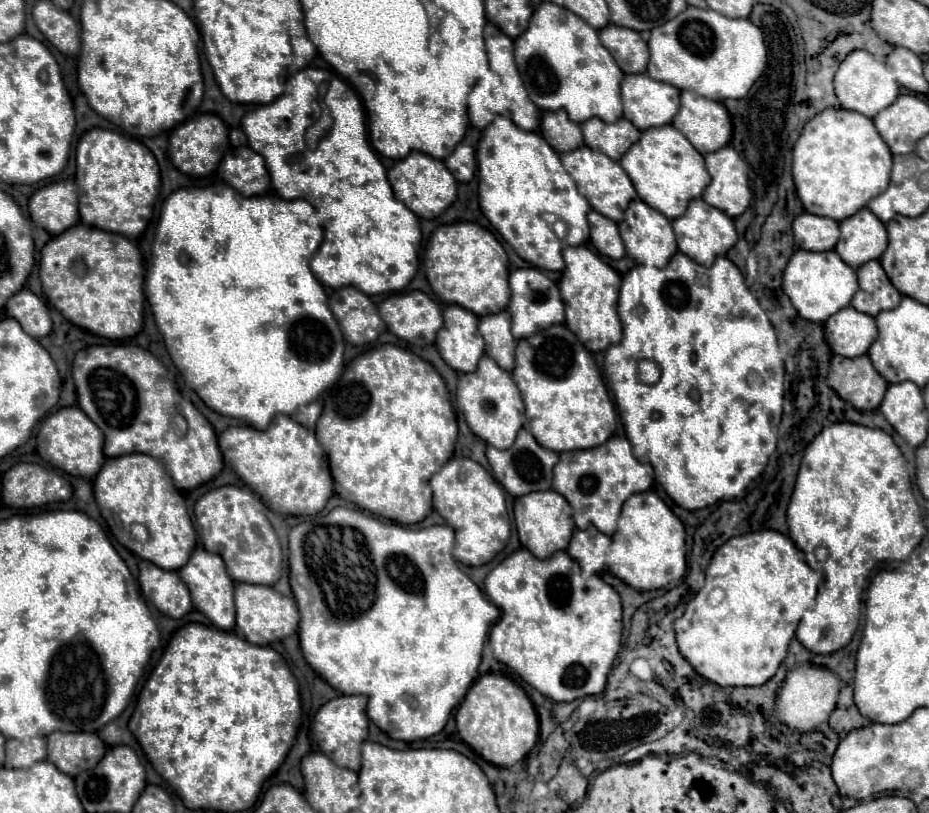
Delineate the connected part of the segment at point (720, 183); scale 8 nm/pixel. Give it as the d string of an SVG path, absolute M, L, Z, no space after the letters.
M731 145L707 153L705 163L711 183L703 191L703 201L729 217L739 217L751 201L747 163L735 149L731 149Z

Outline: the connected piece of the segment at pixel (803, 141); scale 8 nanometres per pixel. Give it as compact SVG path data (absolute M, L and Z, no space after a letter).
M829 107L805 123L797 143L793 145L791 171L793 171L797 197L801 199L805 211L841 221L845 217L851 217L851 213L857 213L859 209L863 209L869 199L877 197L887 189L889 177L891 177L891 165L893 165L893 153L891 149L887 149L887 143L879 137L869 117L857 111Z

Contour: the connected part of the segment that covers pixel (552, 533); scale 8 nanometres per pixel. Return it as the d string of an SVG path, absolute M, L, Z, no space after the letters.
M553 489L543 491L543 493L527 493L523 497L517 497L515 507L513 507L513 515L515 515L515 525L519 531L521 545L527 547L531 553L535 553L535 557L539 557L539 559L547 559L547 557L551 557L551 553L567 549L569 539L575 531L571 505L567 505L565 497L555 493Z

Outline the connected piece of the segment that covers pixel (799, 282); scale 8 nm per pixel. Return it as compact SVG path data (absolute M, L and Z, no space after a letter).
M799 249L793 253L787 269L783 271L783 291L789 295L793 307L803 319L823 323L827 317L849 305L857 291L857 277L855 269L851 269L835 251L811 253Z

